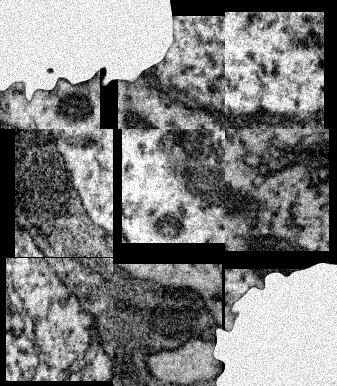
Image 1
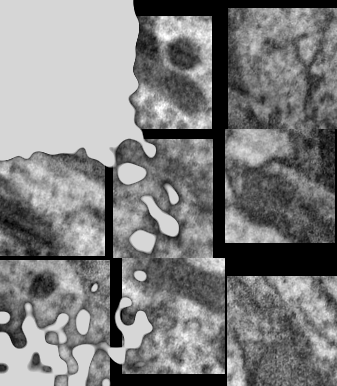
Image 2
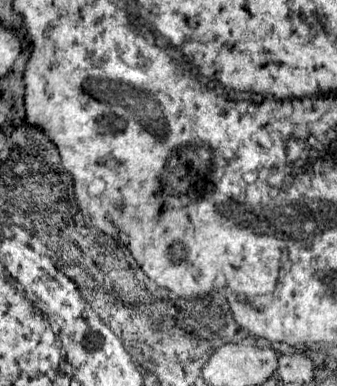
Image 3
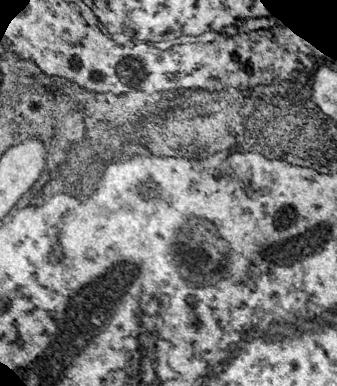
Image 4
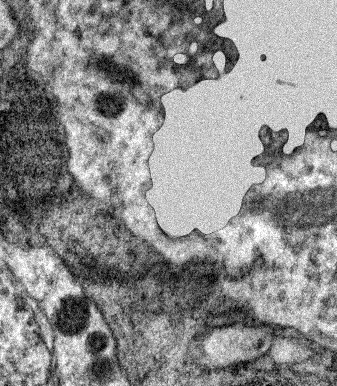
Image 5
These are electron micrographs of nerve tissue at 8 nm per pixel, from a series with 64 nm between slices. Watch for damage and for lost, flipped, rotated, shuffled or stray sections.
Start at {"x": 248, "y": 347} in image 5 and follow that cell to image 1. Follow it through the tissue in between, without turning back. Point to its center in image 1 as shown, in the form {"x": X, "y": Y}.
{"x": 199, "y": 361}

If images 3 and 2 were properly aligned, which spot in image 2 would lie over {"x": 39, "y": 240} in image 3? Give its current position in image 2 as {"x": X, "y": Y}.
{"x": 298, "y": 349}

